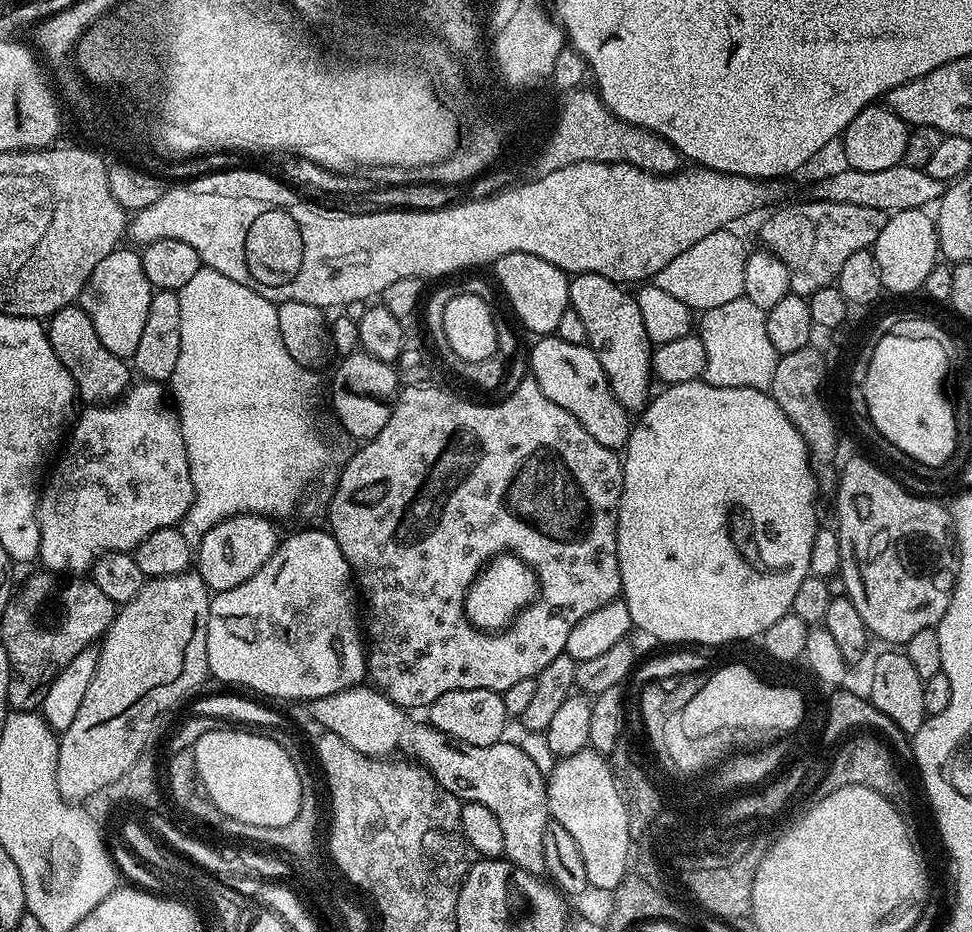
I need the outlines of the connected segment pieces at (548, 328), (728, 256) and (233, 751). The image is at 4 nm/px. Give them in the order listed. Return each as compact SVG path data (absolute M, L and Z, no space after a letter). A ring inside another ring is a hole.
M506 254L498 258L494 265L496 280L504 291L510 307L516 311L515 319L525 324L537 337L555 333L562 314L569 308L568 281L569 273L563 272L558 266L538 258L534 254Z
M719 228L714 234L706 234L706 238L694 242L690 250L685 250L678 254L678 258L662 266L654 278L657 288L678 298L690 310L707 310L743 296L746 287L744 279L750 275L748 252L739 234L732 231L736 230Z
M221 726L218 730L202 734L202 738L198 738L198 742L191 747L196 763L196 778L204 795L223 816L250 826L278 827L293 821L302 802L302 782L295 769L296 762L287 756L286 750L282 750L271 735L259 736L260 732L256 730L231 732L228 728L231 727Z

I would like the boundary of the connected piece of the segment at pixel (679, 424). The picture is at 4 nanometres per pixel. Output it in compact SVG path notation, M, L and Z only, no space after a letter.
M701 378L699 380L691 380L690 382L682 382L681 384L665 387L663 391L664 393L662 393L661 396L653 395L651 399L649 399L646 407L639 413L638 419L640 419L640 421L638 421L637 424L635 421L635 423L631 425L626 451L622 456L624 485L620 491L620 505L616 507L616 549L618 550L618 562L620 563L622 599L625 606L630 610L630 618L637 629L641 628L646 635L653 636L656 640L665 640L668 644L674 644L670 646L728 644L731 640L748 640L751 636L759 637L770 626L774 626L774 622L778 622L778 618L782 618L791 613L794 594L798 594L798 586L800 586L804 579L810 575L812 570L810 566L810 550L812 549L812 539L818 527L818 521L816 521L816 496L818 497L818 485L816 483L816 474L812 467L812 461L808 454L808 447L802 438L802 434L798 434L798 430L790 422L790 418L786 418L786 414L782 414L778 402L774 402L772 395L763 388L714 386L713 384L709 384L707 380Z

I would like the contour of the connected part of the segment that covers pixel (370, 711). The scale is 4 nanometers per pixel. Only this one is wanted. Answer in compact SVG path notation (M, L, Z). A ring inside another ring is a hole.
M364 687L326 694L326 698L311 701L306 709L309 715L322 722L326 732L333 732L354 746L354 750L377 758L403 754L415 763L424 765L432 777L457 800L486 806L486 810L498 818L498 826L502 826L504 856L513 869L543 873L542 834L550 823L546 776L534 766L534 762L530 762L530 756L521 750L519 743L501 742L490 746L457 744L431 724L411 720L405 709L398 707L375 687Z

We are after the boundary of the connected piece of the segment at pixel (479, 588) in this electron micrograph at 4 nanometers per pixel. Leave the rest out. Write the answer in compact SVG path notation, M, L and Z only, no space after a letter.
M502 548L480 562L474 590L468 600L468 628L484 638L498 638L512 632L518 620L544 600L542 566L522 556L522 548Z

